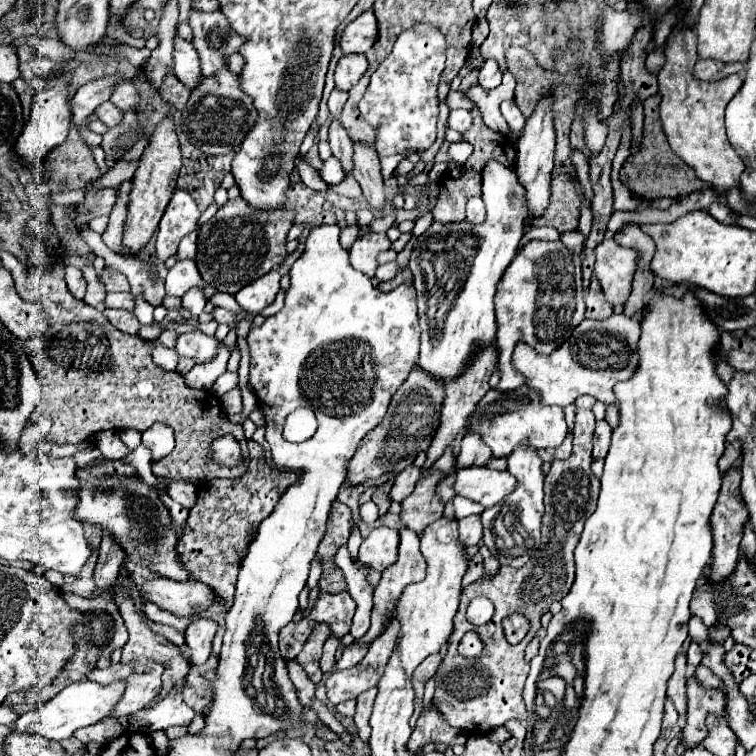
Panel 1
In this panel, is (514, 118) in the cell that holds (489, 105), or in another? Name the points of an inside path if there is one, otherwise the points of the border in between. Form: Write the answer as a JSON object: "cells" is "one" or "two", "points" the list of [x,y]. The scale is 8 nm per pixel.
{"cells":"two","points":[[510,133],[509,125],[507,124],[507,121],[503,118],[503,115],[501,114],[500,105],[501,102],[504,102],[505,100],[514,99]]}

